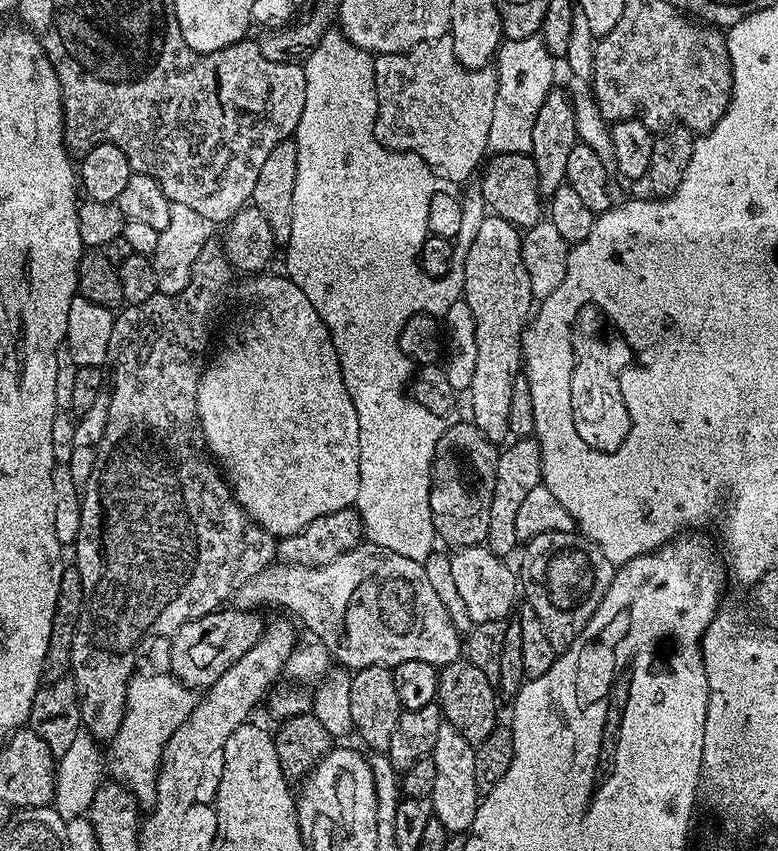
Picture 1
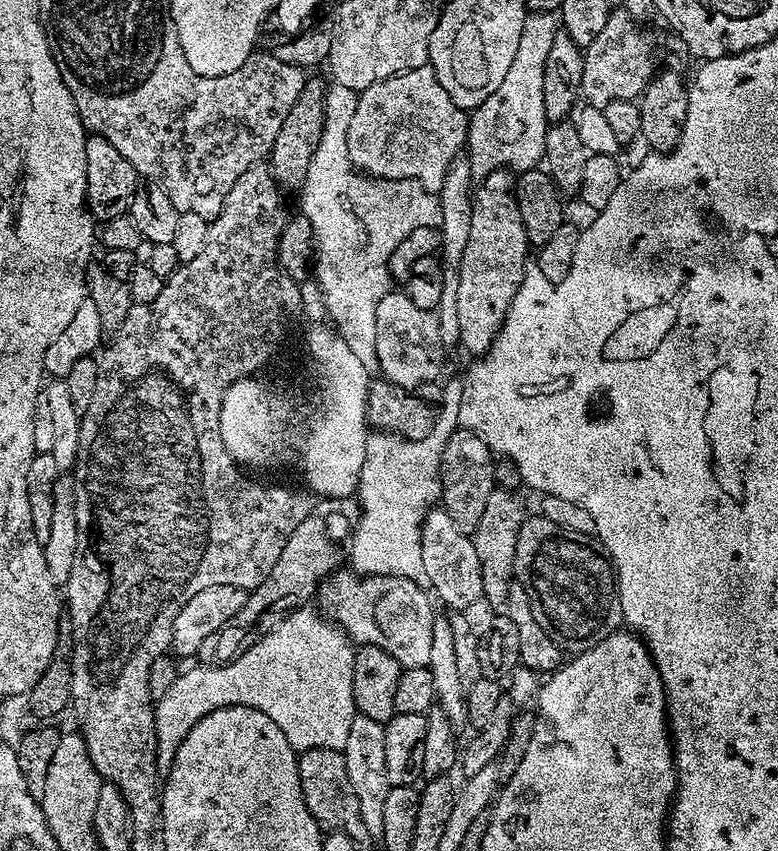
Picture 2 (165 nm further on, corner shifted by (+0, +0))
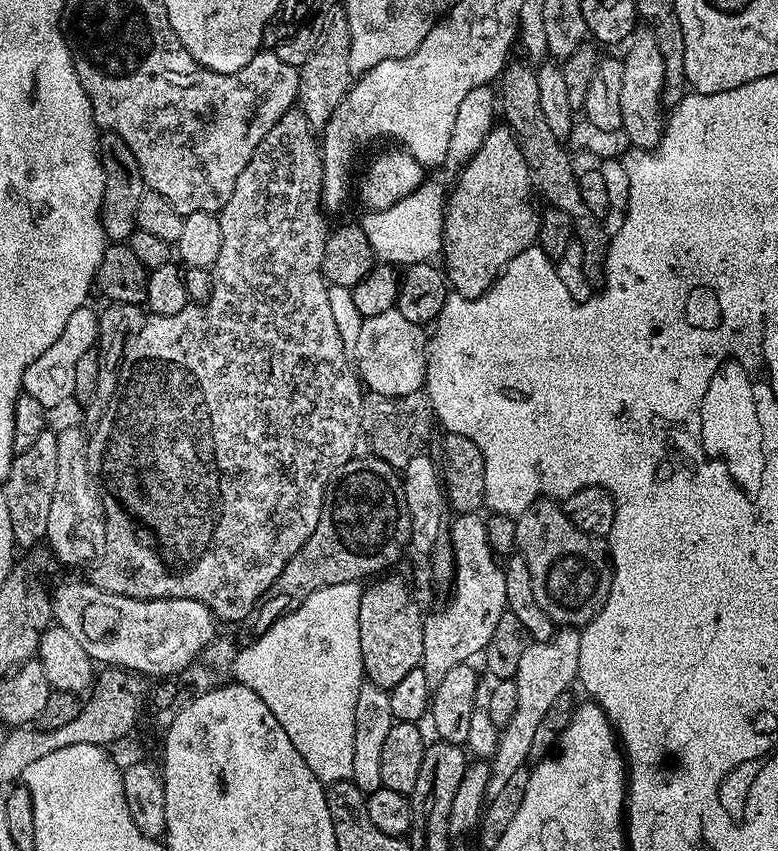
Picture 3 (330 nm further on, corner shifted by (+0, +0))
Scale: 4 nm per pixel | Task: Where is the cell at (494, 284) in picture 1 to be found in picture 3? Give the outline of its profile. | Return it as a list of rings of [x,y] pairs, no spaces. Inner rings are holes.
[[[507,126],[494,127],[482,142],[481,149],[459,170],[455,178],[456,185],[447,193],[444,206],[442,271],[455,295],[463,300],[473,300],[490,290],[490,286],[515,256],[537,243],[540,235],[540,212],[532,201],[534,187],[531,172],[527,168],[515,134]]]

